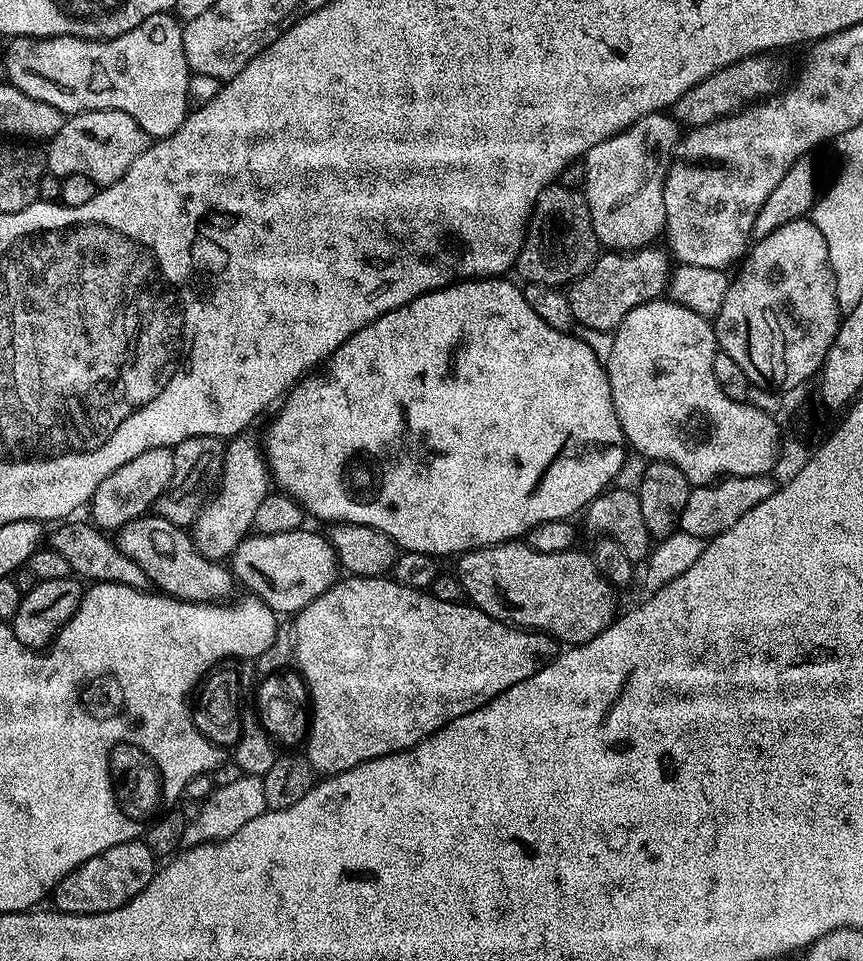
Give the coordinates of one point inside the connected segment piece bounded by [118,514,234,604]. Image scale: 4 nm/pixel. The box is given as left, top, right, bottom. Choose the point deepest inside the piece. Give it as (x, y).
(168, 554)

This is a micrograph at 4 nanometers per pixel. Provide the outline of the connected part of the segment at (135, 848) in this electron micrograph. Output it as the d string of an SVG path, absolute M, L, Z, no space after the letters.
M139 839L122 842L118 846L110 846L110 850L102 850L102 854L94 854L82 866L78 866L62 882L58 882L50 897L55 911L69 912L79 916L89 916L99 912L113 912L122 907L130 898L134 898L156 876L158 871L157 857Z

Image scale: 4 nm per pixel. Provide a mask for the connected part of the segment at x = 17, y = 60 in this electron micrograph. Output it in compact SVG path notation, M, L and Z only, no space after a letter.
M159 12L146 22L134 26L126 34L113 40L83 40L77 36L55 36L37 38L18 36L7 41L8 49L2 62L8 71L10 83L28 94L30 98L49 103L62 113L97 112L98 110L118 110L130 114L149 138L169 136L182 126L190 111L190 82L193 73L186 62L184 30L175 15Z

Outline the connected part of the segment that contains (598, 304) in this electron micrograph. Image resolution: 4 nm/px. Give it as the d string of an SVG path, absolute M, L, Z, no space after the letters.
M660 246L638 248L631 254L605 251L597 255L596 263L583 276L572 281L567 289L568 301L581 329L593 328L596 332L611 333L620 325L622 318L630 314L630 310L665 295L670 279L670 256L663 247L656 247Z

